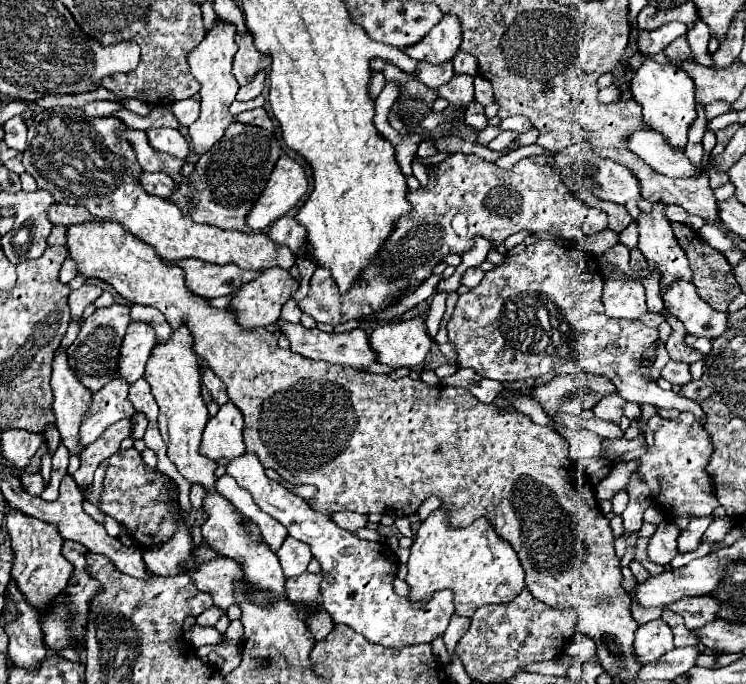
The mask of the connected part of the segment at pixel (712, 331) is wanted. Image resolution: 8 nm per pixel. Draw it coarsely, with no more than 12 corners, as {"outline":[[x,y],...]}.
{"outline":[[675,283],[665,307],[693,337],[717,339],[727,315],[713,311],[693,283]]}

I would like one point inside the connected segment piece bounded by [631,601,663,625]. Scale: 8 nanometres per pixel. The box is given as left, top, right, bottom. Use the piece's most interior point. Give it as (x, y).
(642, 615)

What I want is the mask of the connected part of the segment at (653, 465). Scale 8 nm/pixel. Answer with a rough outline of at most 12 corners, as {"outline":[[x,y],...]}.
{"outline":[[653,415],[653,447],[611,467],[595,497],[637,473],[667,517],[711,517],[711,435],[693,415]]}

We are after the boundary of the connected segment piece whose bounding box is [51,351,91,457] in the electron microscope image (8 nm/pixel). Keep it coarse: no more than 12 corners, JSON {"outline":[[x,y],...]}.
{"outline":[[53,359],[53,413],[71,455],[81,457],[79,427],[91,407],[91,391],[67,365]]}

